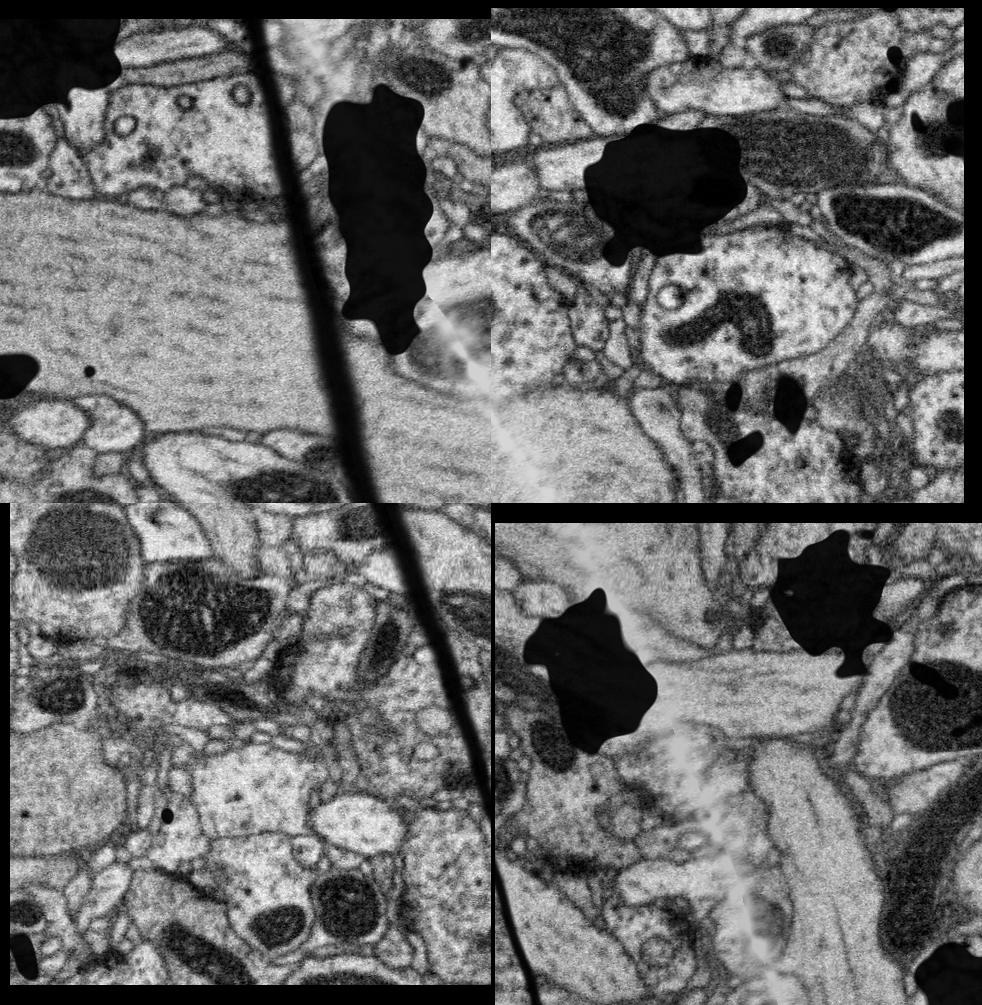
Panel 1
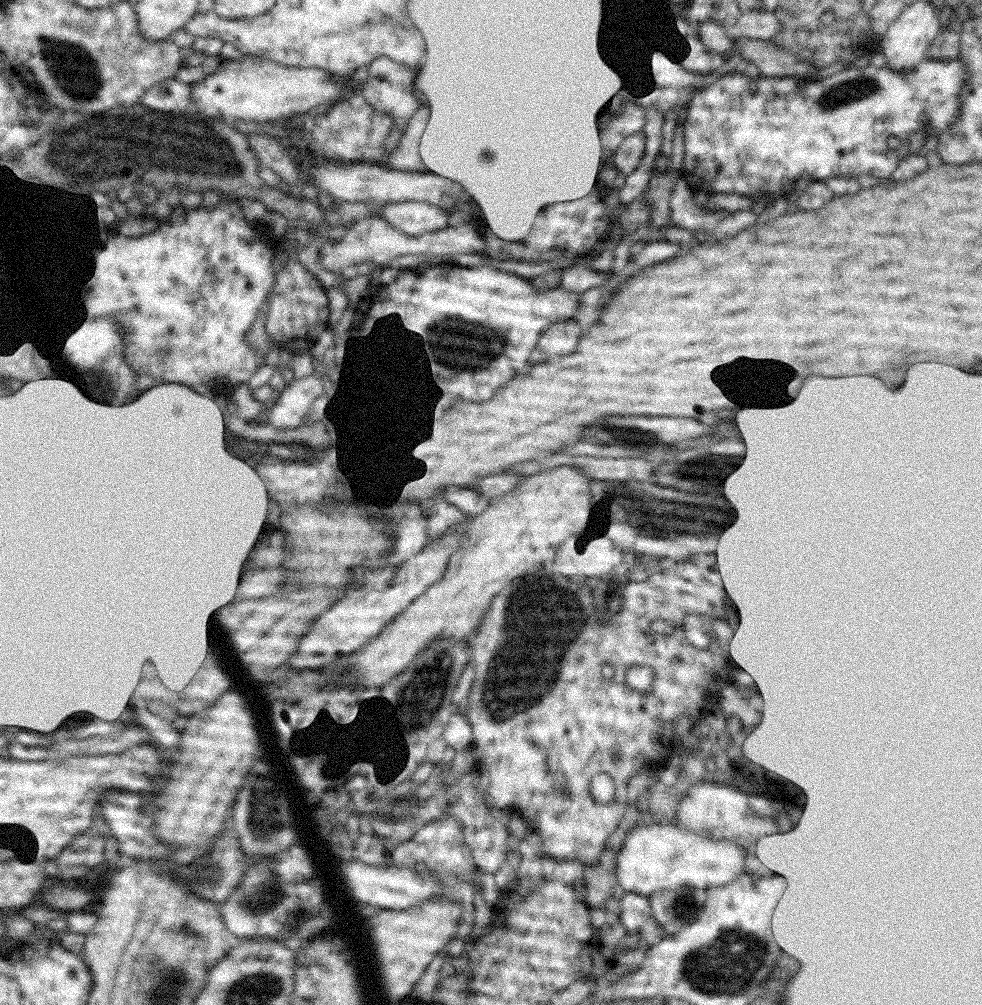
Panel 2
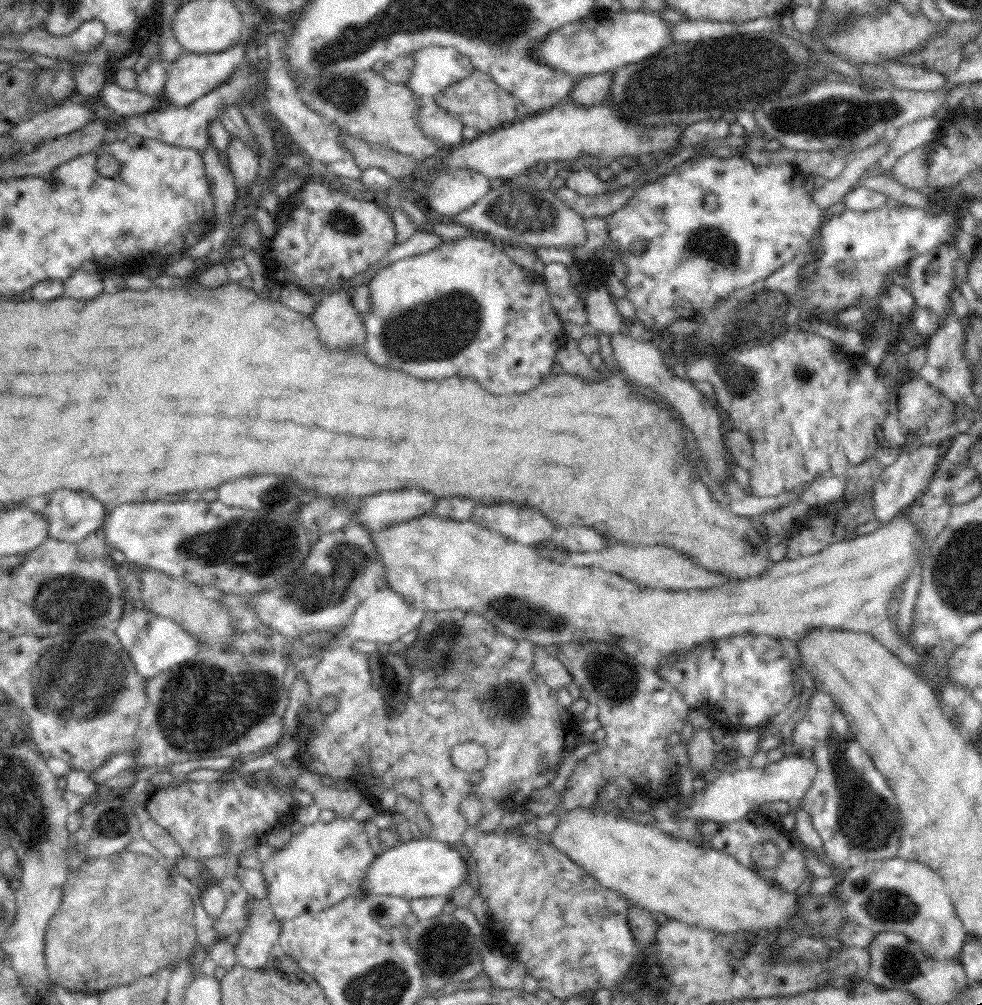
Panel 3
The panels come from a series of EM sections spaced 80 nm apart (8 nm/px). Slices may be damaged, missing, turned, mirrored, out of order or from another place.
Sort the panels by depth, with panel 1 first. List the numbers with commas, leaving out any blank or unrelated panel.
1, 3, 2

